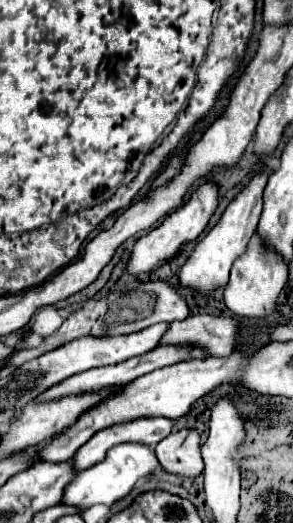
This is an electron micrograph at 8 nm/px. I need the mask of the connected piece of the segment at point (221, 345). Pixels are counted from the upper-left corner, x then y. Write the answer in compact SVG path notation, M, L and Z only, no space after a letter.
M192 315L192 317L186 317L184 321L174 321L168 325L166 329L166 335L162 335L162 343L158 343L160 347L164 345L182 345L182 347L188 347L188 349L202 349L206 351L210 357L226 357L230 355L236 347L238 347L238 323L236 319L232 317L214 317L214 315Z

